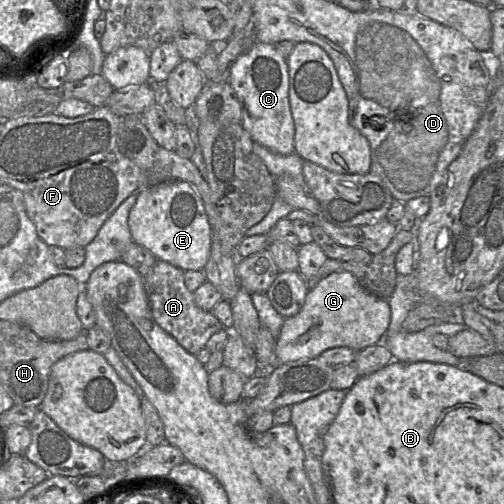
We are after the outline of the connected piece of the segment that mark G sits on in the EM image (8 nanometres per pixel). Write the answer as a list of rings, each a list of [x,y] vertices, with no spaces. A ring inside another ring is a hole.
[[[331,273],[308,290],[305,302],[296,315],[285,318],[276,338],[277,365],[313,359],[336,347],[348,347],[359,352],[383,341],[390,318],[387,300],[363,288],[352,273]]]

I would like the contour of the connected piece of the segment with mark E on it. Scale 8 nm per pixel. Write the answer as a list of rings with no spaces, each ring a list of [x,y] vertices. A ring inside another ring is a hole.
[[[172,181],[138,192],[128,216],[132,239],[163,260],[185,271],[204,270],[211,248],[211,227],[204,204],[196,190],[185,181]]]

